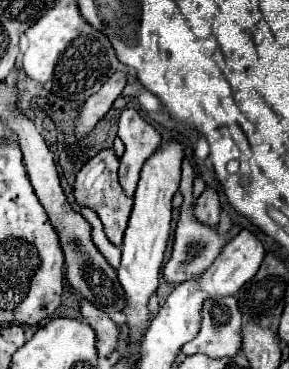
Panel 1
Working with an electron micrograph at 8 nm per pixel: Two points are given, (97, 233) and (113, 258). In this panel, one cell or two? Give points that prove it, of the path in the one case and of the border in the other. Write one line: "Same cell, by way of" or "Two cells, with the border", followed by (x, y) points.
Same cell, by way of (104, 246)

